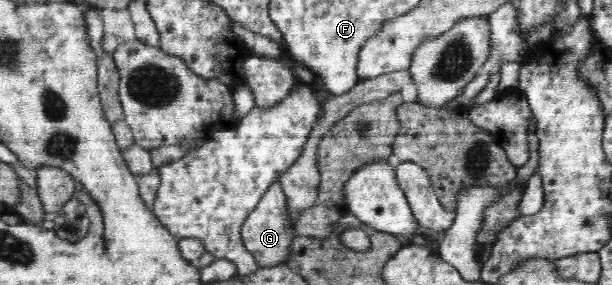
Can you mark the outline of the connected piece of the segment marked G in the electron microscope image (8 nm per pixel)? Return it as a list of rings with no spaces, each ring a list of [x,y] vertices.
[[[277,177],[261,197],[257,208],[245,219],[240,230],[245,248],[255,257],[259,268],[286,264],[293,248],[293,240],[298,236],[288,214],[287,197],[283,192],[280,177]]]

